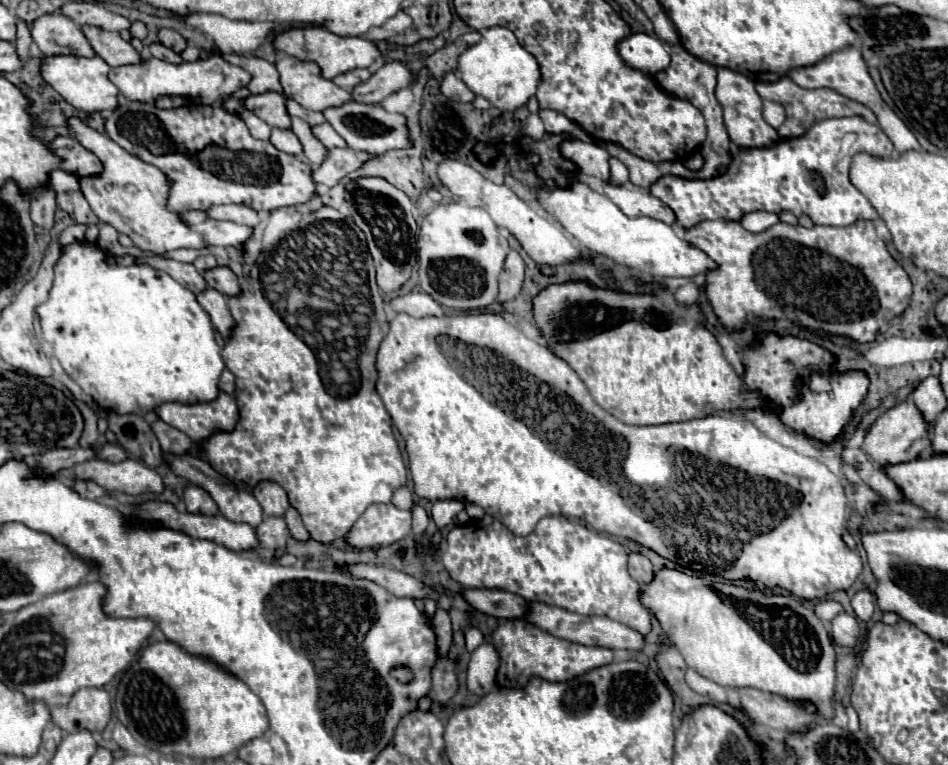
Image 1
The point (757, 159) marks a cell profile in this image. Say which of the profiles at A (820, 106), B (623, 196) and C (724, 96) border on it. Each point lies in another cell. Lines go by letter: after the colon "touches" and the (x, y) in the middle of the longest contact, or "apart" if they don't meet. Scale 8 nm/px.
A: touches (831, 118)
B: touches (665, 204)
C: touches (758, 147)

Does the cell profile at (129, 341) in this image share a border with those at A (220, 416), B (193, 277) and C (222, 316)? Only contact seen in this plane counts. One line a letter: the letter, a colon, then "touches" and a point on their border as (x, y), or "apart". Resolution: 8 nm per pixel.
A: touches (189, 403)
B: touches (169, 276)
C: touches (205, 312)

